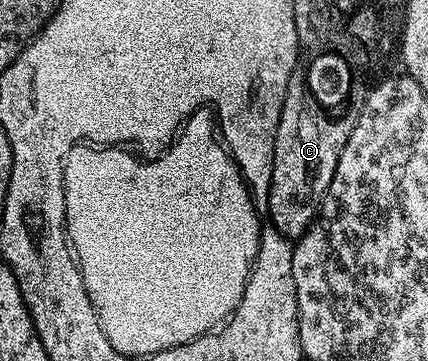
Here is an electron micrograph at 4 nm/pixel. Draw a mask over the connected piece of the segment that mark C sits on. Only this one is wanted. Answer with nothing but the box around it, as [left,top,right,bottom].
[266,70,355,236]

